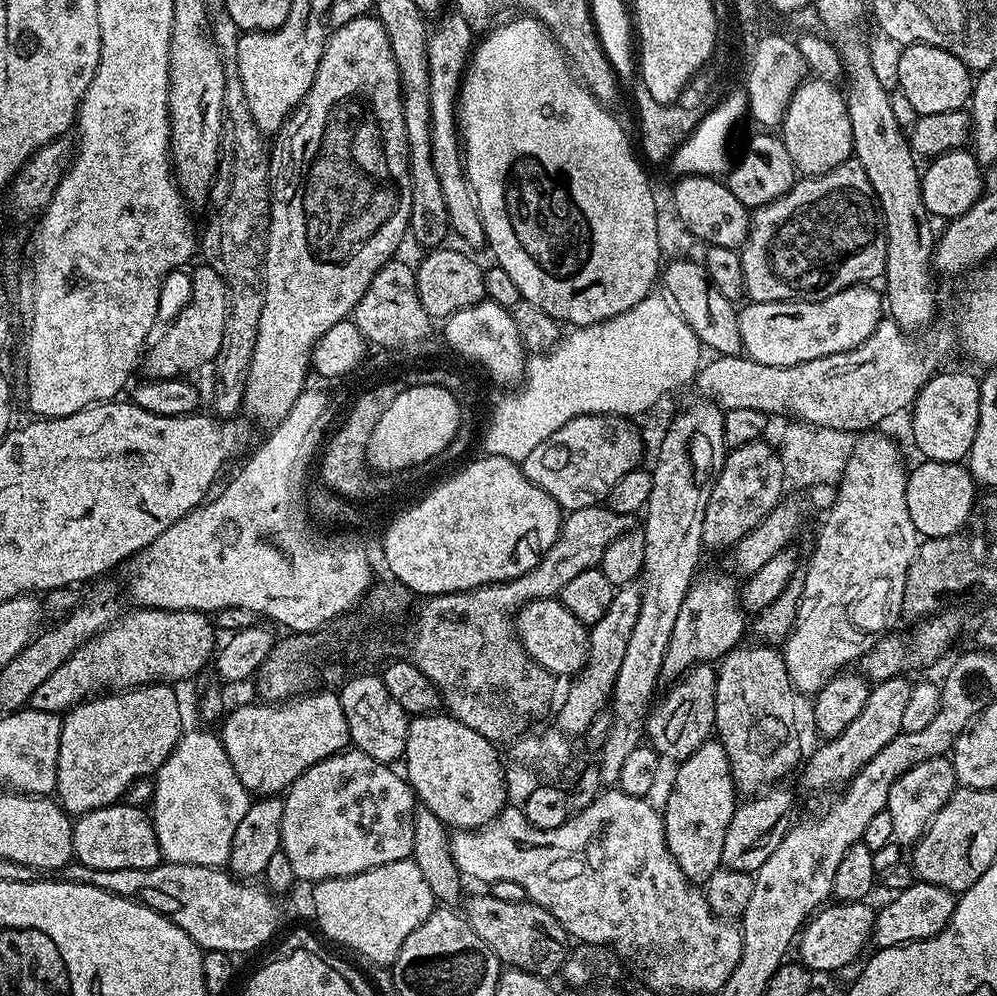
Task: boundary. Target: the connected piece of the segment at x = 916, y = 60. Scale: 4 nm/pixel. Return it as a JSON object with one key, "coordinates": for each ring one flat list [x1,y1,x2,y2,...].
{"coordinates":[[910,44,896,60,895,83,918,116,958,111,971,101,973,73,954,54,929,44]]}

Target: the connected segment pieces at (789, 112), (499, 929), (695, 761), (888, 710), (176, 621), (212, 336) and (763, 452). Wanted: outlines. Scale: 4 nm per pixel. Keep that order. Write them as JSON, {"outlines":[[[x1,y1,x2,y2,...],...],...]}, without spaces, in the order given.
{"outlines":[[[819,78,805,79,803,84,792,95,792,100,784,111,782,121,782,139,790,158,794,162,797,173,804,176,820,176,823,172,834,170,840,164,849,163,852,151,852,127,850,126,850,114,848,102,843,91,836,89,835,83]],[[491,894,472,896,468,905,462,908,462,915,468,925,494,950,501,965,508,968,521,968,535,976,552,978,563,969,564,961,570,955,570,937,568,931,542,906,525,899,522,902,502,902]],[[709,738,694,754,679,761,677,768,680,769,672,780,668,801,662,804,666,846,682,874,700,886,722,867,722,846,726,828,738,805,738,793,732,781,730,758,726,758,726,750,719,739]],[[907,675,892,676,889,680,882,680,873,683,870,687,870,698,866,698,866,706,862,706,862,714,846,726,846,730,841,736,833,736,823,741,824,745,805,759,802,764,802,771,799,773,800,780,808,788,813,788,816,792,828,792,831,788,835,790,843,789,890,742,898,733,902,726,902,714,906,710,906,705,910,699,910,690,913,681]],[[135,609,123,621,115,619,112,624,102,631,99,636,79,647,62,664,46,678,29,700,29,707,42,710,43,713,56,715,67,713,77,704,101,692,128,691,129,688,139,688,150,683,175,683,197,677,208,665,213,657,215,625,203,612,166,612,164,609]],[[207,262,201,263,201,268,196,268,192,272,192,297,189,298,188,305,173,318,172,325,164,332,164,337,147,349,142,360,143,371,148,371,147,375,157,380,174,380,185,374,192,374,188,372,202,367,203,364,211,365,222,346,222,330,226,326,227,317,228,288,222,282,220,275]],[[763,439,755,440,746,446,733,448,725,455,722,470,714,482,714,490,710,490,710,502,706,502,706,518,702,518,702,538,705,549,731,549,733,544,739,542,746,534,750,534,750,530,754,530,754,526,758,526,758,522,762,522,762,518,766,518,766,514,774,510,774,506,780,504,786,492,783,488,780,453,775,447,772,449,770,445,764,443]]]}

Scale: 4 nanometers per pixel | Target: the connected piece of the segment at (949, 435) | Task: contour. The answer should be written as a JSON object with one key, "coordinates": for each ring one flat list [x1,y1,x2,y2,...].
{"coordinates":[[937,371,932,379,927,380,912,403,912,434,926,460,958,464,974,446,974,434,978,430,980,417,980,380,968,372,944,371]]}

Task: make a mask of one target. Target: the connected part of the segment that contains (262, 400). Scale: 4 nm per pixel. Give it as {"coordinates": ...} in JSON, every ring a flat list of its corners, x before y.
{"coordinates":[[365,14,346,22,338,30,332,32,326,42,322,58,318,62,318,70,314,74,314,82,302,98,302,102,284,121,270,148,268,162,268,193,272,196,270,206,270,226,268,227,268,245,264,247,264,267,262,283,264,285,264,301,262,302,262,319,258,322,258,342,254,342,254,354,248,367,248,377,244,383,243,411,249,412,253,421,261,420,267,426,275,426,294,406,294,402,304,393,309,383,312,352,316,344,330,330,330,326,338,326,338,322,349,319,355,313,362,294,374,282,374,274,382,270,382,266,397,255,396,252,409,235,408,219,412,209,410,194,410,170,408,169,408,143,406,142,406,122,402,122,402,98,400,97,400,79,398,65,394,62,394,50,390,50,390,38,375,15]]}

